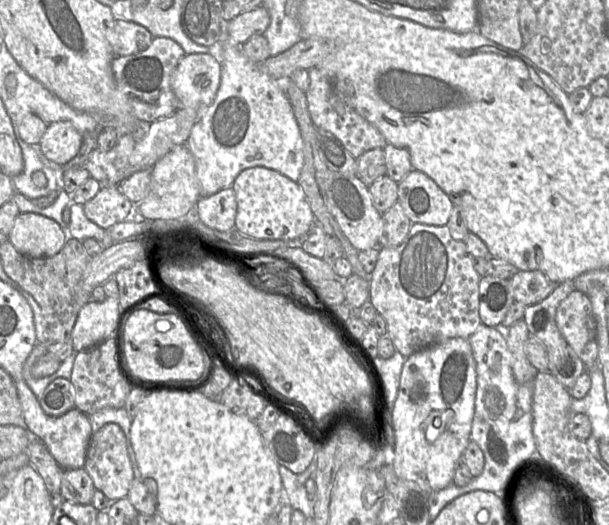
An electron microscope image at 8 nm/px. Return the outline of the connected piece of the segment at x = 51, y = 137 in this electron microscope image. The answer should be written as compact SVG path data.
M58 121L48 124L37 148L48 160L65 165L80 151L82 139L70 121Z

